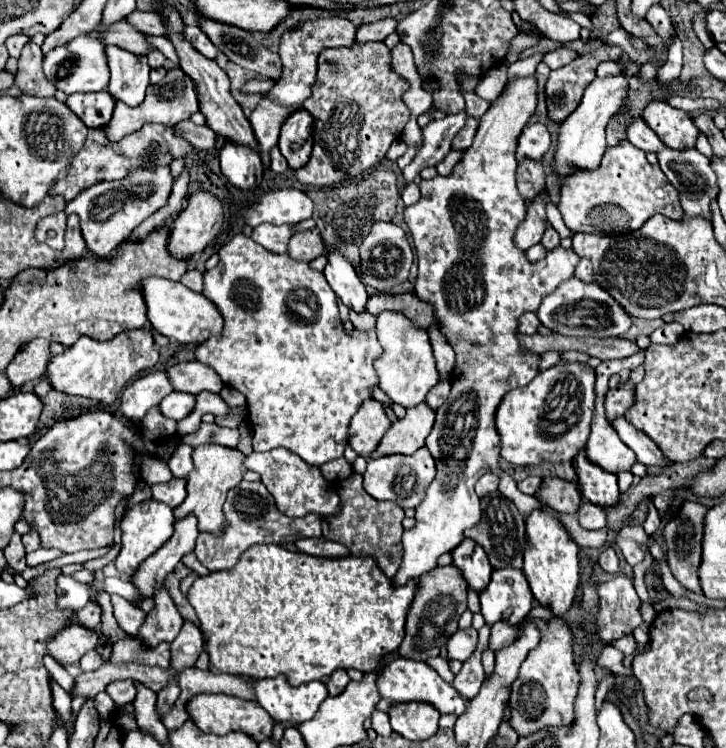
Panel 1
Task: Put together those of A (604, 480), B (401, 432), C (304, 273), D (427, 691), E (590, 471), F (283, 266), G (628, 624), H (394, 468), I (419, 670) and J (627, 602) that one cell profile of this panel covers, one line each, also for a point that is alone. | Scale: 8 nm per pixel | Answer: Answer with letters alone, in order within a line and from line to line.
A E
B
C F
D I
G J
H

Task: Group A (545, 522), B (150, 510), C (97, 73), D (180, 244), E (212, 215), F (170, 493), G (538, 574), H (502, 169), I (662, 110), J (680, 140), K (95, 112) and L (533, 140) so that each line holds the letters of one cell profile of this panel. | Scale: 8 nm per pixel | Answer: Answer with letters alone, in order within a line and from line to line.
A G
B
C
D E
F
H
I J
K
L

